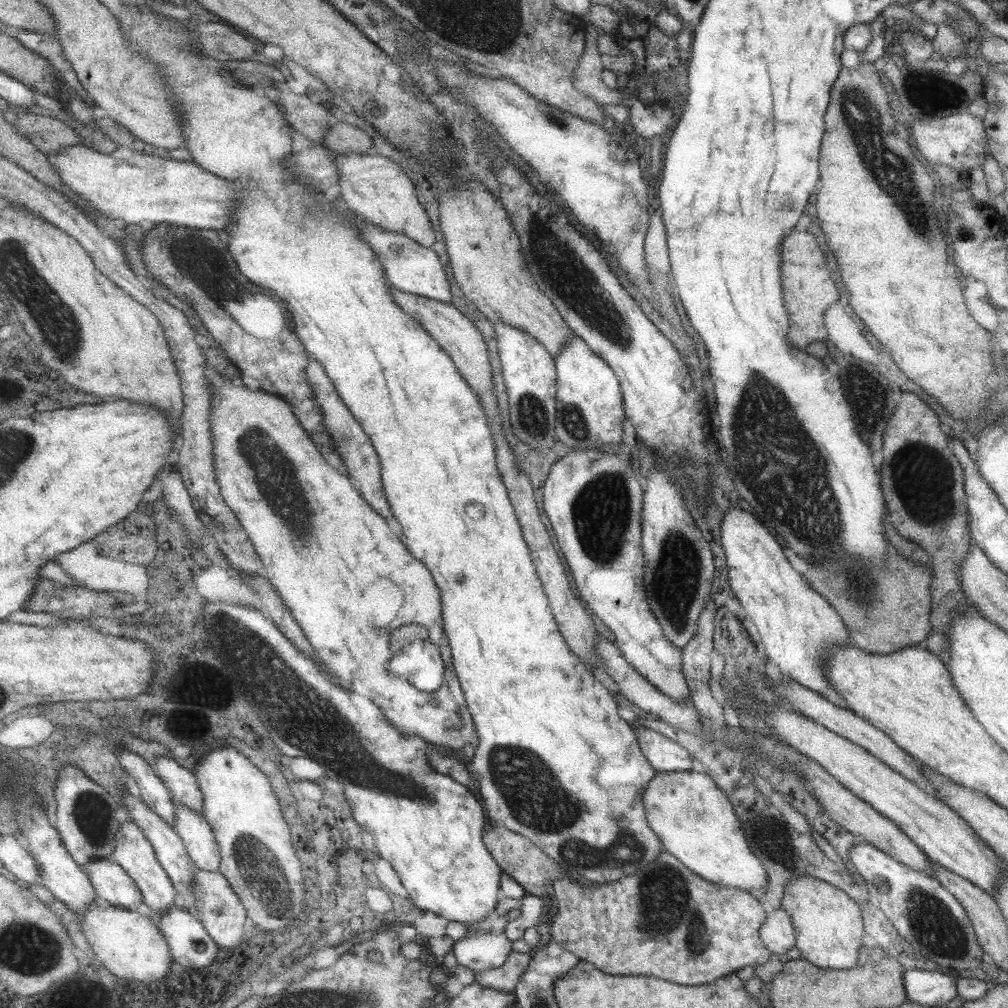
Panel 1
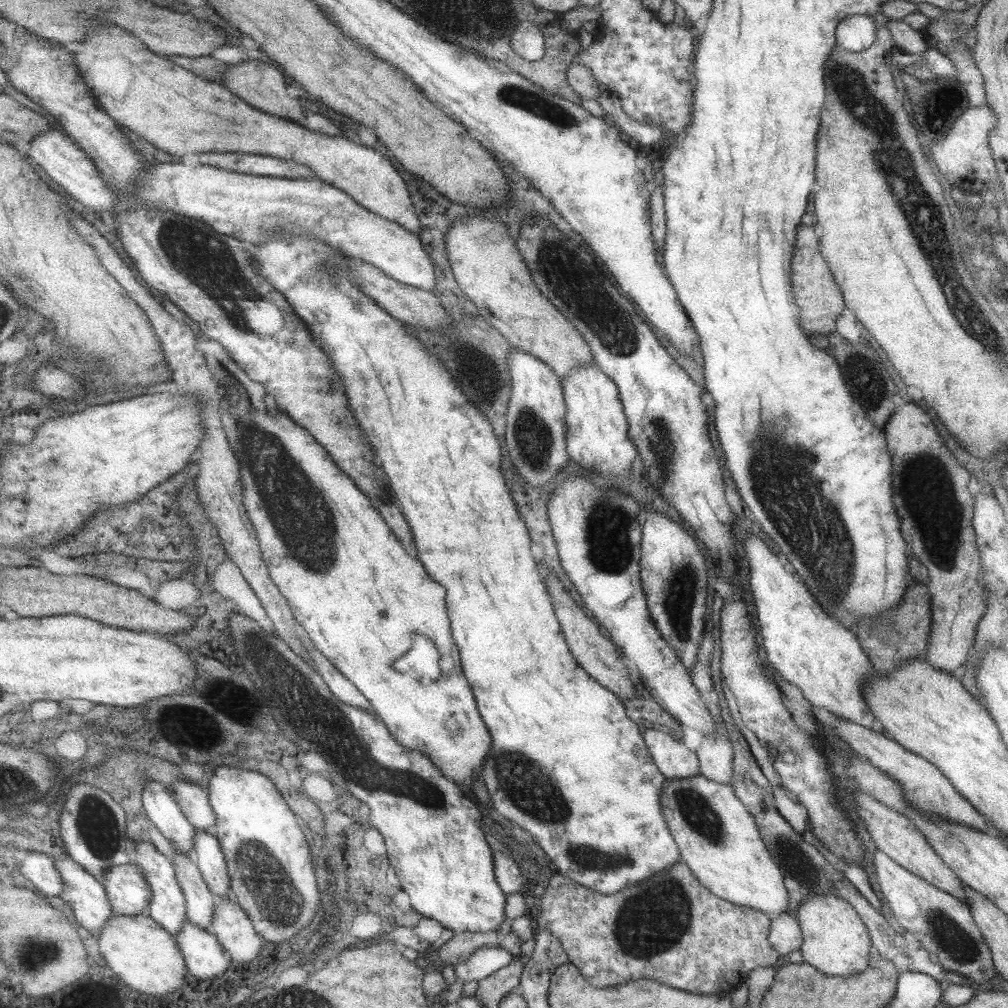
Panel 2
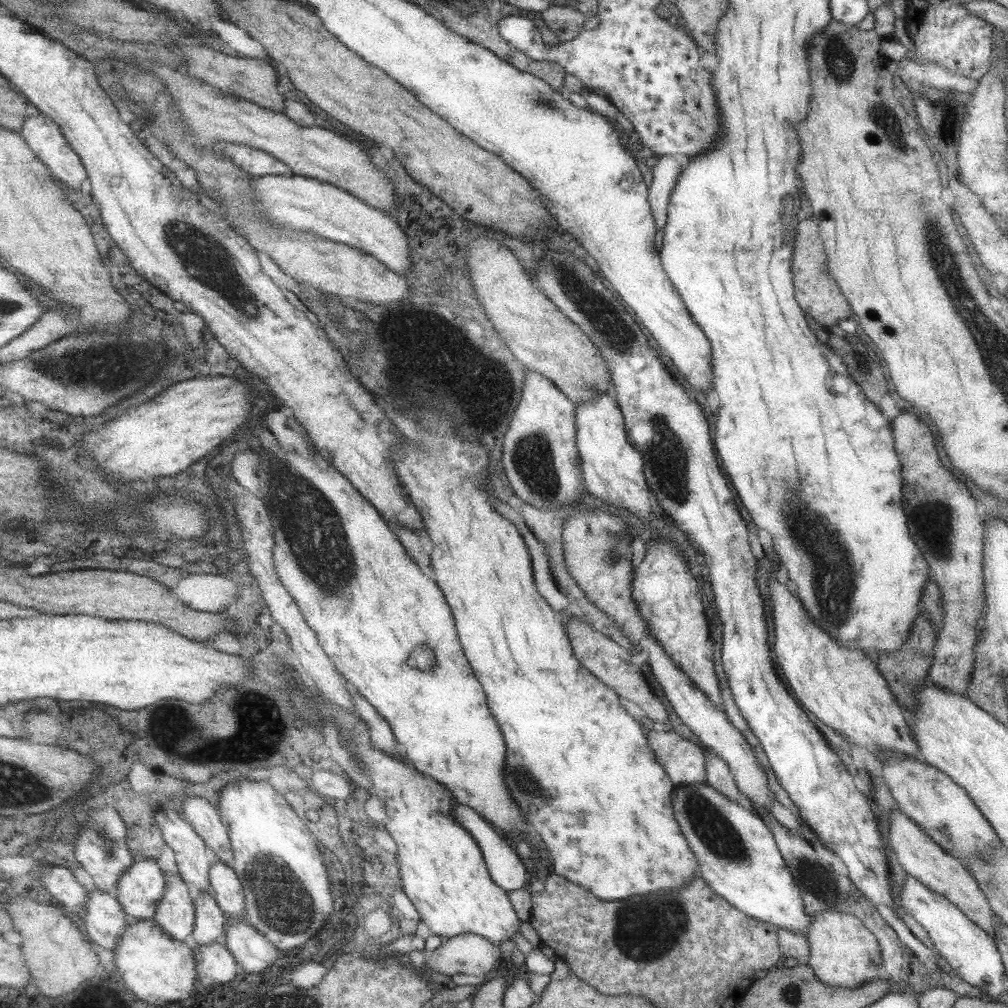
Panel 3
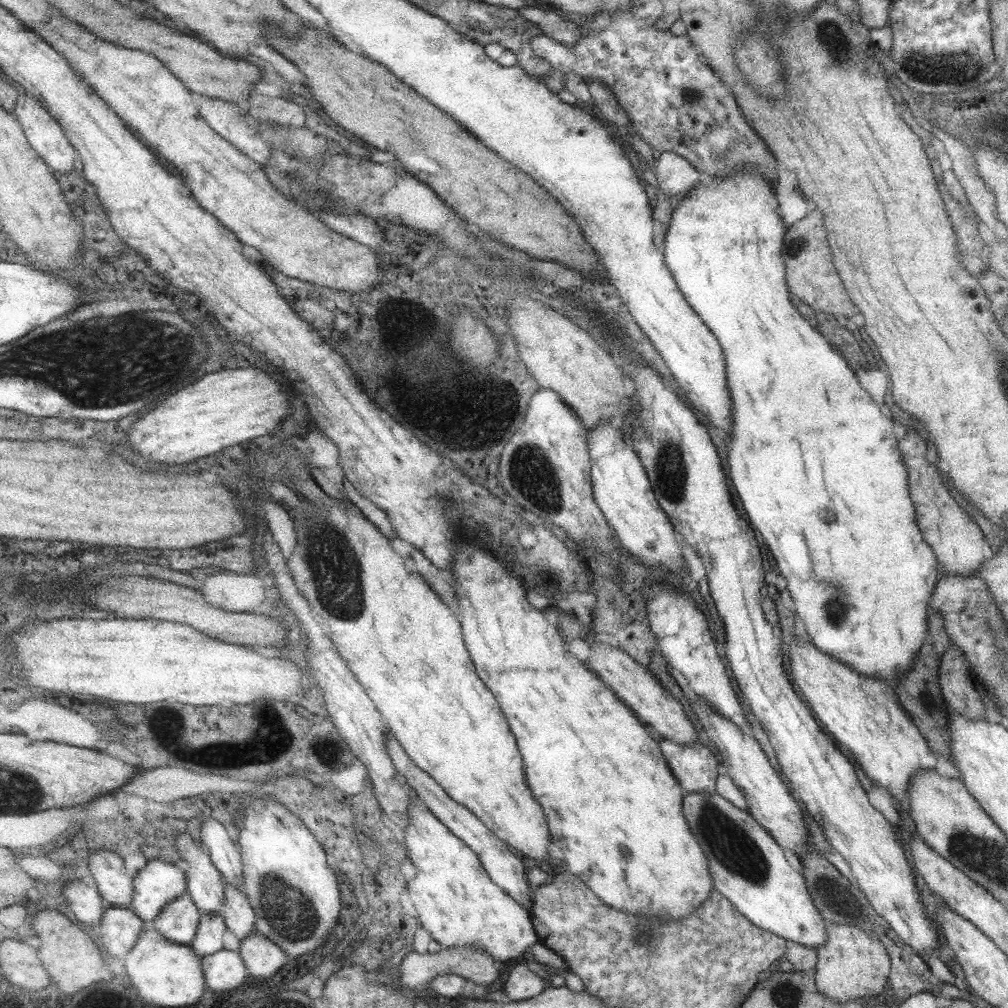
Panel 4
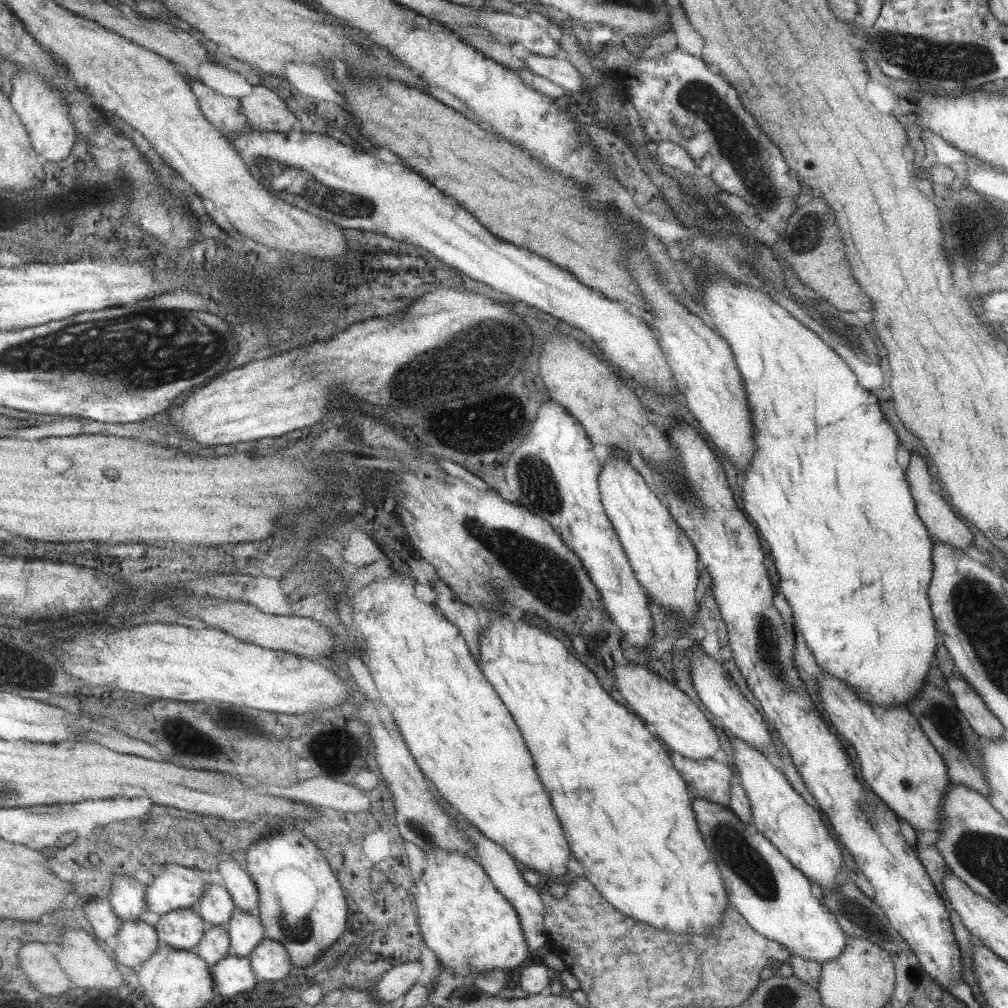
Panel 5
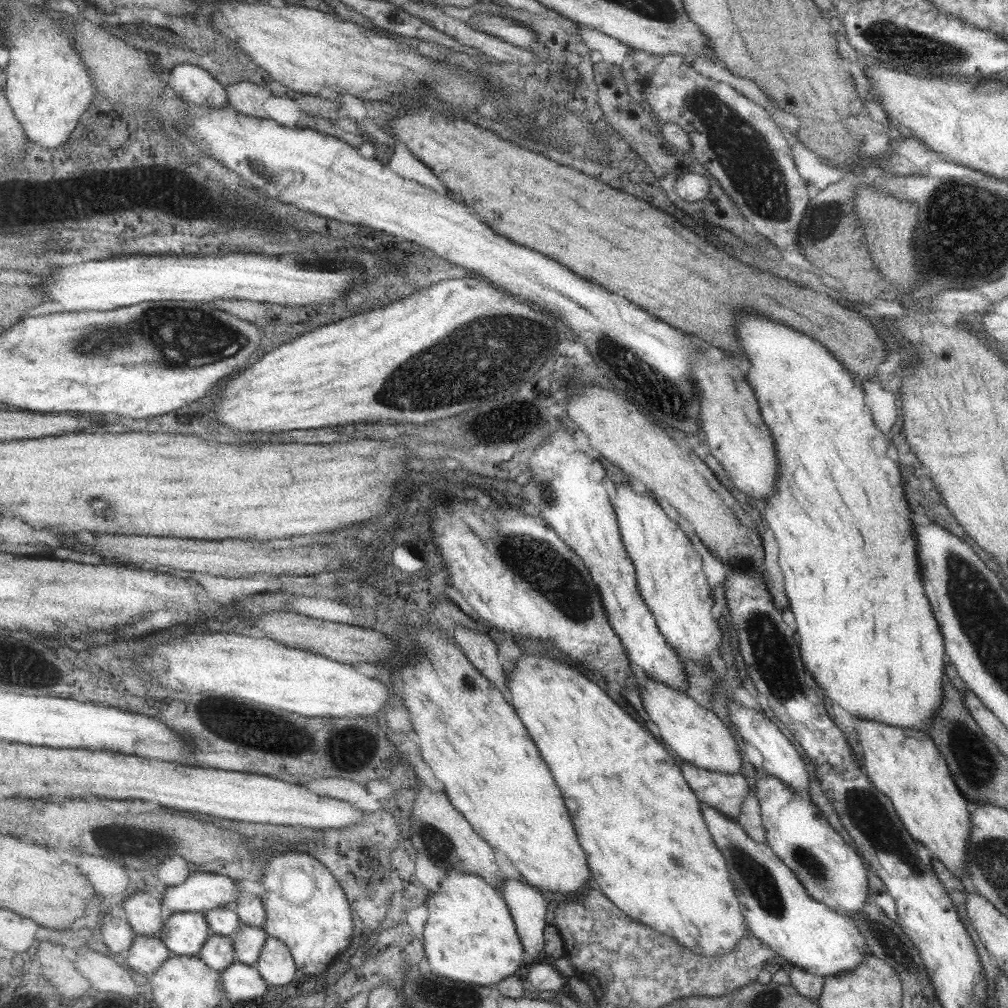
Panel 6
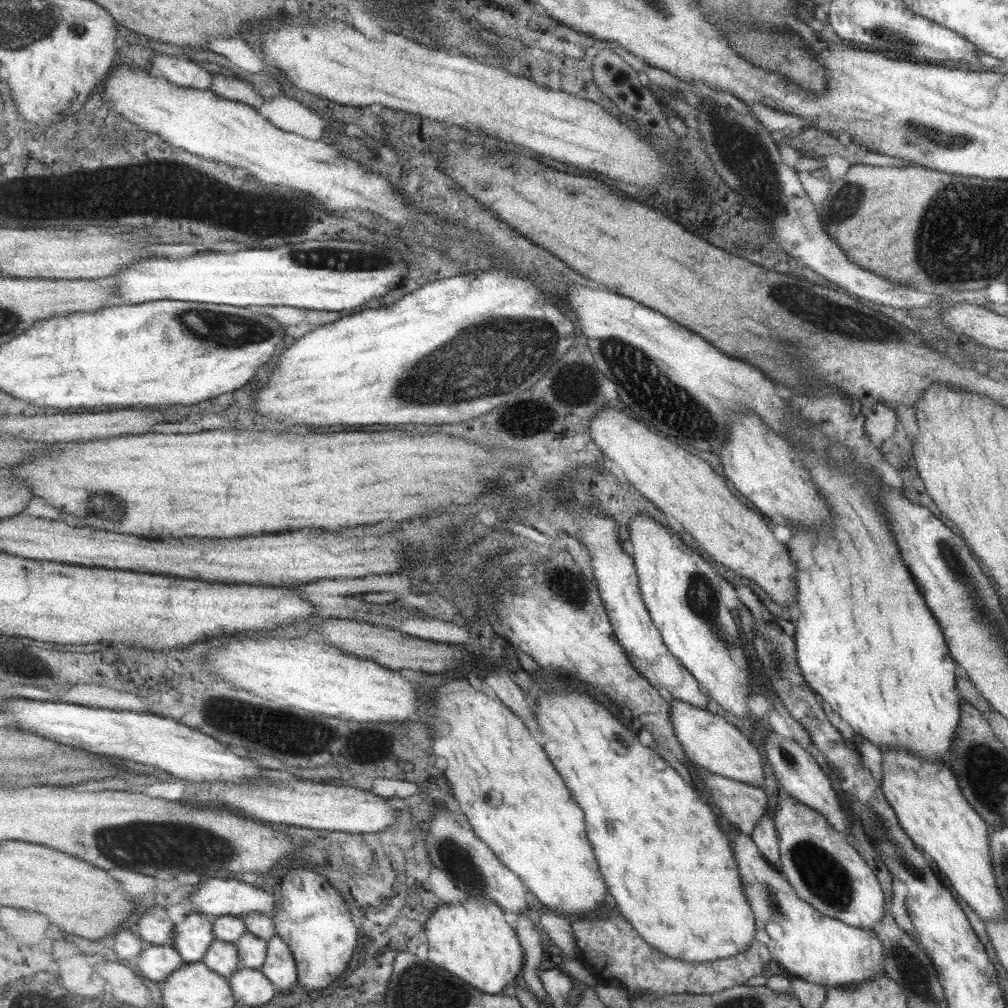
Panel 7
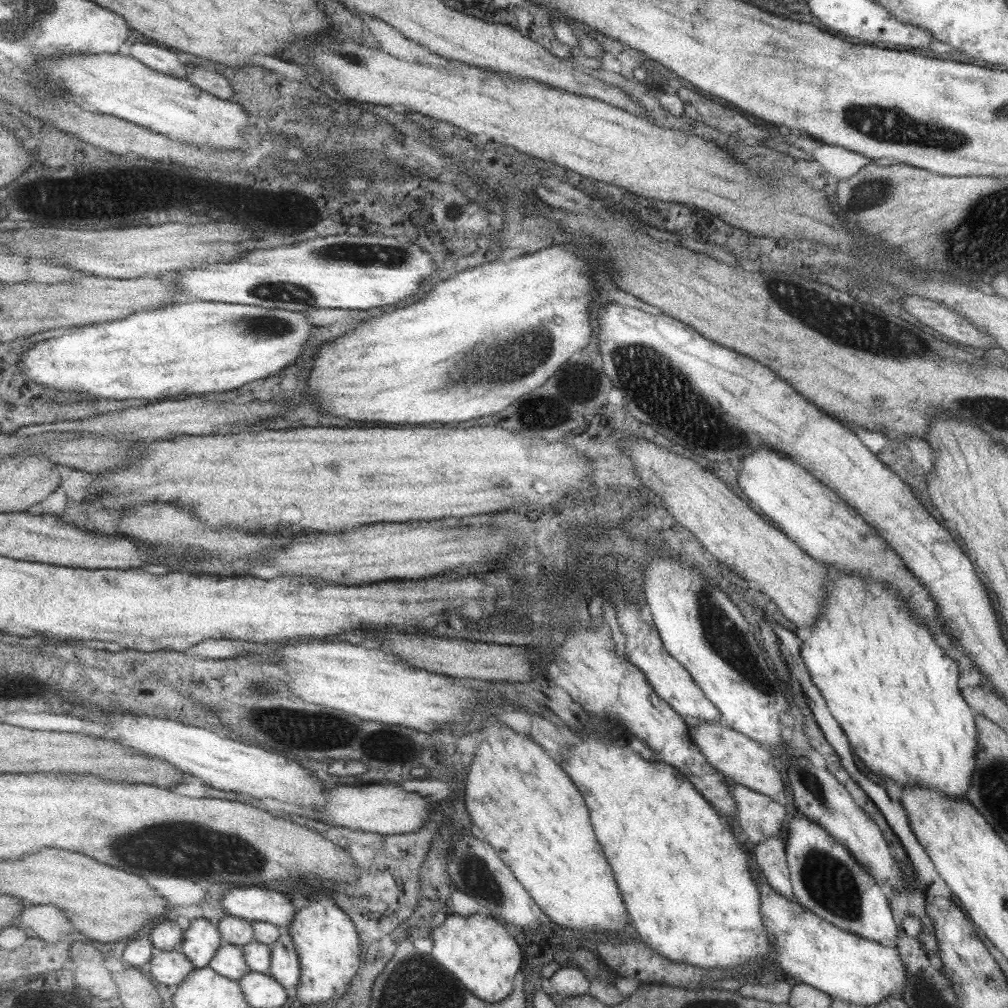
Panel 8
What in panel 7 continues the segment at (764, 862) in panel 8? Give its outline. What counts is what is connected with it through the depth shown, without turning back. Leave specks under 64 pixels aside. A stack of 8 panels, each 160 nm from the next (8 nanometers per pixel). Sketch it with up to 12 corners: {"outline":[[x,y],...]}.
{"outline":[[767,815],[750,839],[762,857],[781,872],[778,834]]}

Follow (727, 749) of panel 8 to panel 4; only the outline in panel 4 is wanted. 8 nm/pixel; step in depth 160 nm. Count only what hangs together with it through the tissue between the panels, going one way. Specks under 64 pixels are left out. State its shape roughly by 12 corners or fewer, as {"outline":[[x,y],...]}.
{"outline":[[589,644],[601,682],[660,737],[698,742],[683,706],[647,666]]}

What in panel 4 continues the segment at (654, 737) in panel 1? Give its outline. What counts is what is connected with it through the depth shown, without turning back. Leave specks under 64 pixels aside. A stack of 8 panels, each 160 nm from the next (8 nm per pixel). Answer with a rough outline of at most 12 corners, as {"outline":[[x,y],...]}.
{"outline":[[658,742],[685,794],[715,793],[717,758],[700,742]]}

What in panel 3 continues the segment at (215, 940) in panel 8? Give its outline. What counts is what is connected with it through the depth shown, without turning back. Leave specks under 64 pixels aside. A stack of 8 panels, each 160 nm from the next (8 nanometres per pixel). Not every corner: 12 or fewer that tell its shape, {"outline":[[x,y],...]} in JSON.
{"outline":[[181,875],[168,887],[156,921],[173,938],[191,942],[196,898]]}

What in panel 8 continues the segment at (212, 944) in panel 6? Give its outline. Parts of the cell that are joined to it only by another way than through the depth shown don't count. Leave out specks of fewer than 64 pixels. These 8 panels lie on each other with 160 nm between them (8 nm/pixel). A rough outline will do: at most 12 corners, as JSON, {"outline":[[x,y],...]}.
{"outline":[[227,942],[210,967],[231,980],[251,971],[244,947]]}

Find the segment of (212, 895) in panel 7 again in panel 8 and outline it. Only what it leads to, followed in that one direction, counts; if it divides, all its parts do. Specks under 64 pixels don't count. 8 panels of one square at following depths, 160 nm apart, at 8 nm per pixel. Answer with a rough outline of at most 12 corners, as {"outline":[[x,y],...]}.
{"outline":[[265,886],[221,894],[229,915],[270,922],[289,931],[297,909]]}

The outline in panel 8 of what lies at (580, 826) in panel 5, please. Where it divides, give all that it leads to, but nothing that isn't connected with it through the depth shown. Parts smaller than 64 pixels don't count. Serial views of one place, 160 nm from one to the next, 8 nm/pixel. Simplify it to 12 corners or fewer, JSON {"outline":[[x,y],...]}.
{"outline":[[581,736],[637,934],[729,970],[771,948],[745,852],[671,765]]}

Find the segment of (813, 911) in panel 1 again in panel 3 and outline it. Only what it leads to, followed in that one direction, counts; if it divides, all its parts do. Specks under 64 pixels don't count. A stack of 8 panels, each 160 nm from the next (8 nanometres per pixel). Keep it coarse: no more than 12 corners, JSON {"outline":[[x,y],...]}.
{"outline":[[811,916],[806,965],[857,989],[882,975],[875,935],[856,916]]}

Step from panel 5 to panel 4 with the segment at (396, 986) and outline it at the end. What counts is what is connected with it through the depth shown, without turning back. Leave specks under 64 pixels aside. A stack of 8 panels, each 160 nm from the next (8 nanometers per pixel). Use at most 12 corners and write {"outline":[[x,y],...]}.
{"outline":[[472,946],[411,951],[398,964],[399,984],[416,990],[451,973],[488,986],[491,956]]}

